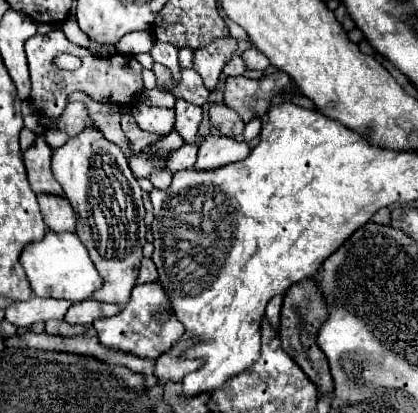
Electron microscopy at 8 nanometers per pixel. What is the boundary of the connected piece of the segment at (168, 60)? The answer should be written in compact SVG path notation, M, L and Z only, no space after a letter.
M155 43L151 49L151 57L155 63L165 65L167 69L171 69L175 83L180 80L180 67L178 62L178 50L173 45L167 43Z

